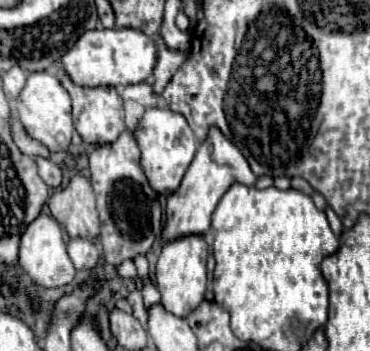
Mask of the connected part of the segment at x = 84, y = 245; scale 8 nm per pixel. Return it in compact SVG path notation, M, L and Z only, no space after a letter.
M71 237L69 243L67 243L67 251L69 251L69 257L75 265L75 269L93 269L97 265L97 261L101 259L101 253L99 253L99 247L89 241L89 239L83 239L83 237Z

